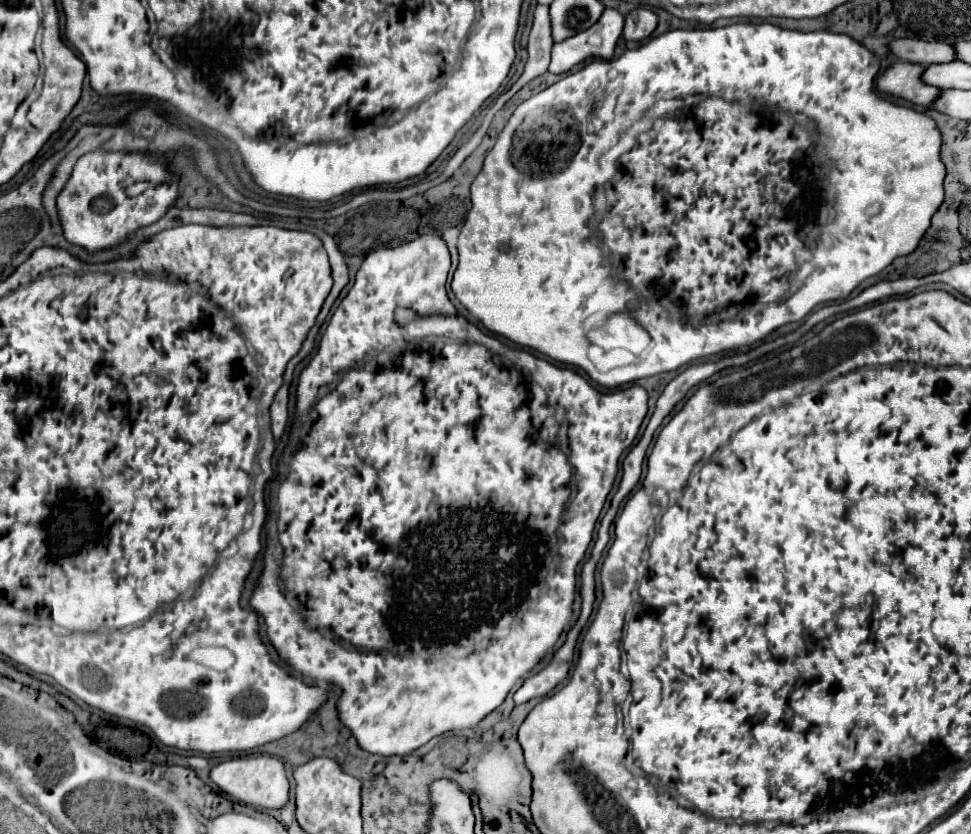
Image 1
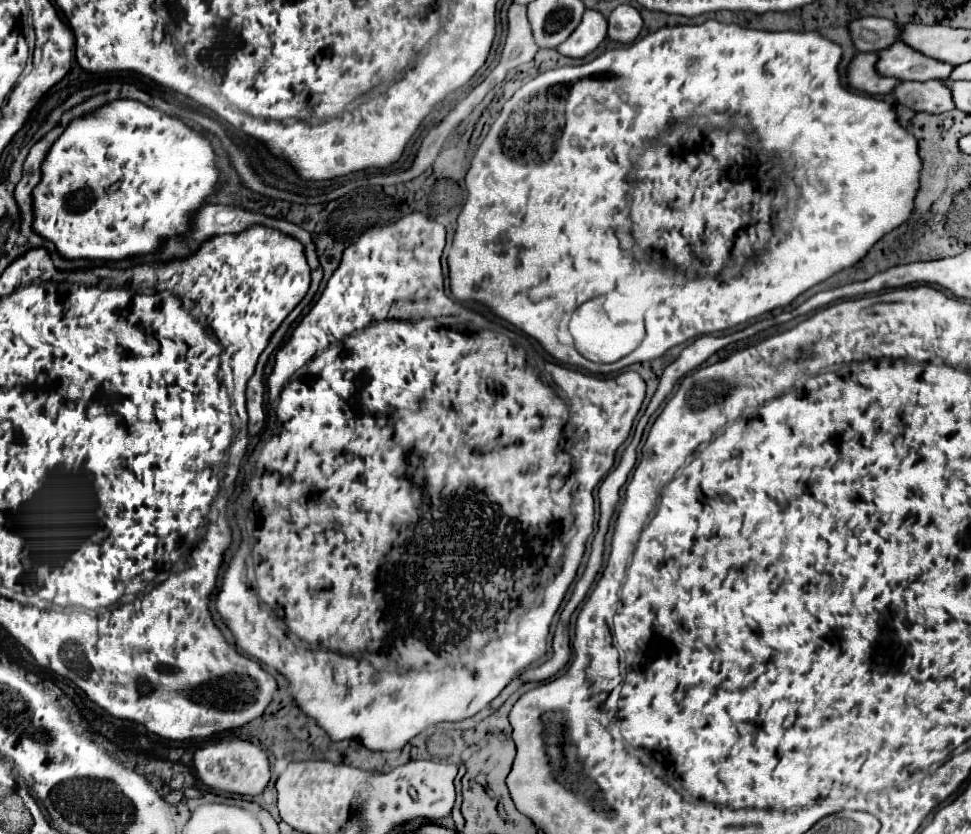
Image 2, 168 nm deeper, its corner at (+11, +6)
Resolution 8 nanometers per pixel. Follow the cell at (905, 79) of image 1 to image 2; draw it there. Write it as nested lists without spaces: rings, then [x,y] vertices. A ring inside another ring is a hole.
[[[857,54],[849,66],[849,84],[855,90],[875,94],[891,94],[899,84],[897,78],[887,78],[877,72],[877,54]]]

